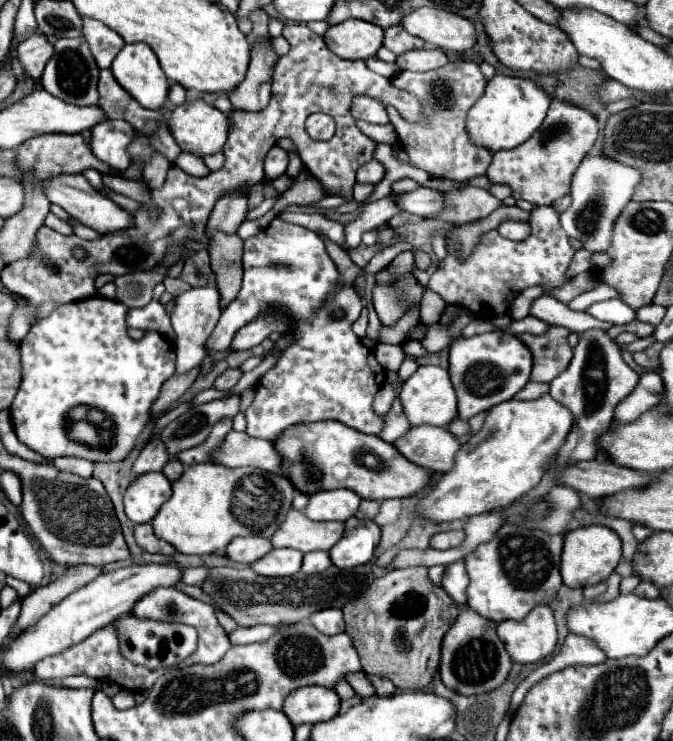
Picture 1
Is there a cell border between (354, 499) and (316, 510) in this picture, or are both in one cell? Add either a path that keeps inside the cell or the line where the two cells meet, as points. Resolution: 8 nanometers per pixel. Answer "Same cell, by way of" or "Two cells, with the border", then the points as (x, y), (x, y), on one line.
Same cell, by way of (337, 501)

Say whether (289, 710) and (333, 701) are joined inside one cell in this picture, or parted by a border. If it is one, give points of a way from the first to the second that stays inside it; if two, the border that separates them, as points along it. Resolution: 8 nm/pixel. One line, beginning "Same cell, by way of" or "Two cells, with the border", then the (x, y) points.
Same cell, by way of (303, 715)

